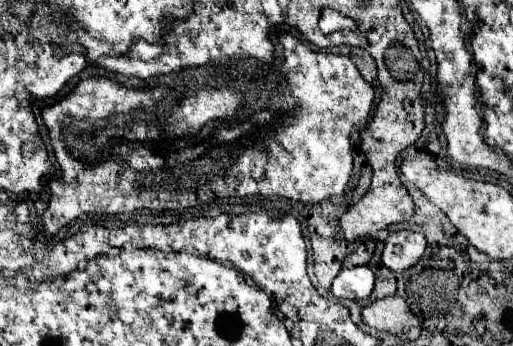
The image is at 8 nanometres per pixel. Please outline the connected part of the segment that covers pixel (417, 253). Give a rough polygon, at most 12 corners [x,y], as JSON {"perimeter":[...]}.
{"perimeter":[[391,232],[383,248],[389,270],[407,270],[423,256],[419,232]]}

